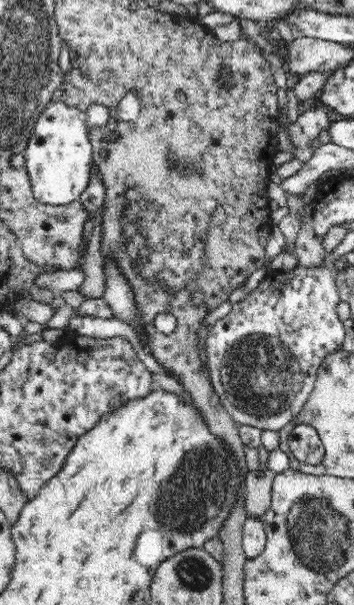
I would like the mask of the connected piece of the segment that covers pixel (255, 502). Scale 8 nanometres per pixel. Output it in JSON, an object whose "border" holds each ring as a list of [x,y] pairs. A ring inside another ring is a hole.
{"border":[[[269,468],[245,474],[243,490],[246,520],[255,518],[262,522],[265,514],[269,512],[272,504],[272,482],[276,474]]]}

